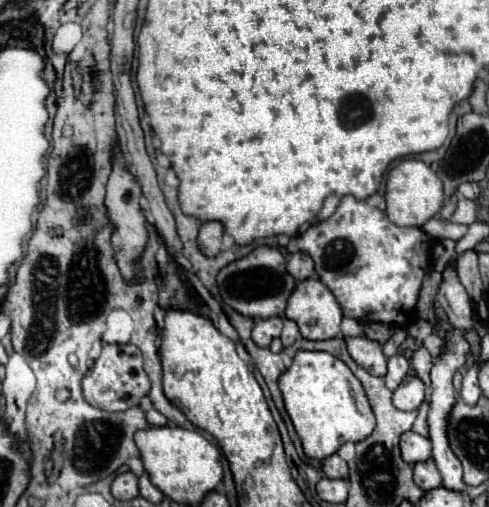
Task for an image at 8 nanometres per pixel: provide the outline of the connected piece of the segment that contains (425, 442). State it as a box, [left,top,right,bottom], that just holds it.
[401,431,431,465]

